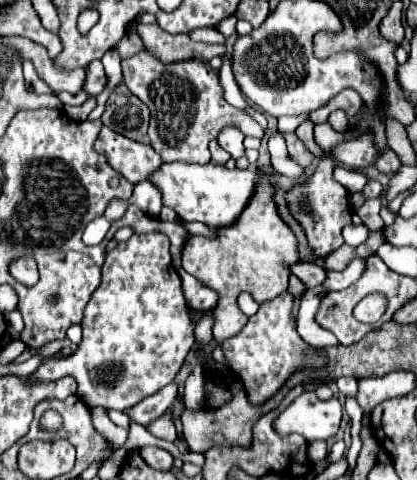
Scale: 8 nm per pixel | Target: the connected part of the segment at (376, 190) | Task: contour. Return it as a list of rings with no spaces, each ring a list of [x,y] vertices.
[[[371,179],[371,181],[367,183],[367,187],[363,189],[363,193],[365,193],[365,199],[375,199],[375,197],[381,197],[381,195],[385,193],[385,187],[383,187],[379,181]]]

